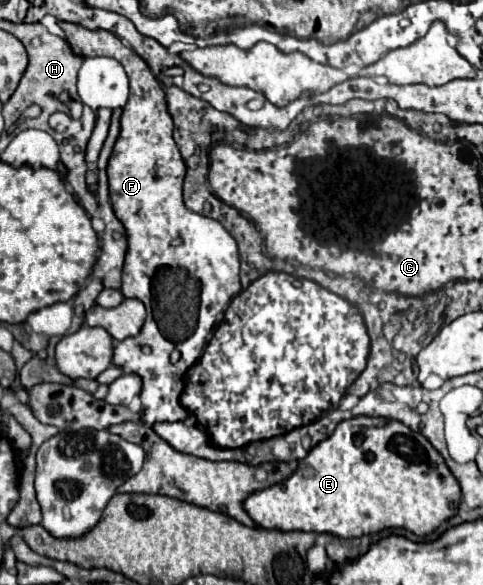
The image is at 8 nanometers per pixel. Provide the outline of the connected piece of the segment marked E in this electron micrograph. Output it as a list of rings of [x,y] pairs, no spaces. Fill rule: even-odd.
[[[357,416],[339,422],[331,436],[321,440],[303,460],[299,460],[295,472],[285,482],[249,494],[243,508],[257,526],[285,532],[325,532],[341,538],[353,538],[373,534],[383,528],[407,528],[417,536],[427,536],[443,520],[457,512],[459,498],[461,488],[455,476],[421,432],[413,432],[397,420]]]

